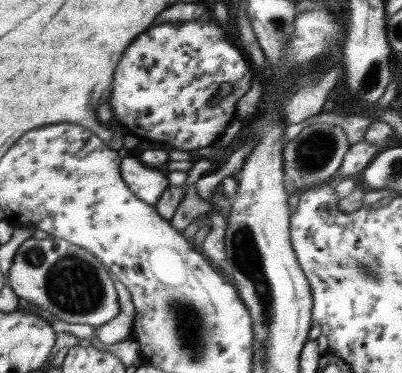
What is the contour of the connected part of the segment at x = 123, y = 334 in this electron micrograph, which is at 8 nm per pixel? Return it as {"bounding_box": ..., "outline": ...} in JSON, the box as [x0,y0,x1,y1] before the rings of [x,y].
{"bounding_box":[96,277,135,345],"outline":[[[112,277],[112,279],[114,287],[118,292],[120,311],[113,320],[96,328],[96,334],[100,342],[103,342],[104,345],[121,342],[131,335],[133,319],[135,318],[135,309],[131,293],[117,277]]]}

